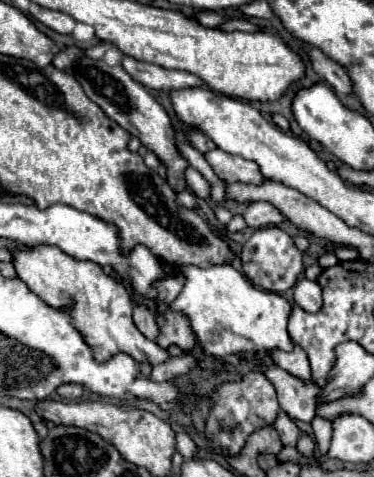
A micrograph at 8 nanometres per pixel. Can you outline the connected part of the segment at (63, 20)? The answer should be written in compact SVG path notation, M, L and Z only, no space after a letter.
M30 3L30 15L58 33L72 33L72 29L76 27L76 21L70 15L60 13L60 11L52 11L52 9L44 9L36 3Z

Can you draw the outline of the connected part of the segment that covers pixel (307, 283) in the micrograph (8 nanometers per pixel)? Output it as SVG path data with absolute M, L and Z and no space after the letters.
M300 279L294 287L294 301L298 307L302 307L308 313L320 311L322 309L322 289L316 281L310 279Z

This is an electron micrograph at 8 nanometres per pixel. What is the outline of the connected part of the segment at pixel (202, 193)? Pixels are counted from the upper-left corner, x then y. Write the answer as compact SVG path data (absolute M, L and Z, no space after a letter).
M188 167L188 171L186 171L186 181L188 181L188 187L190 187L190 191L192 191L194 195L198 195L198 197L202 197L202 199L206 199L206 197L210 195L210 185L206 183L206 179L204 179L194 167Z

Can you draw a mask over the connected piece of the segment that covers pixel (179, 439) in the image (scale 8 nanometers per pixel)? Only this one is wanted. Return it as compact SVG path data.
M178 433L176 435L176 449L184 459L192 459L198 453L196 443L186 435L186 433Z

